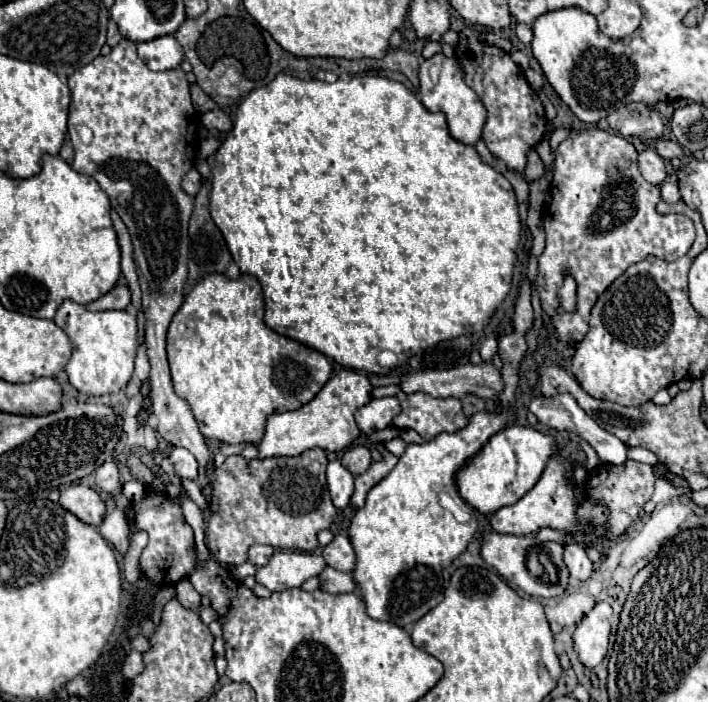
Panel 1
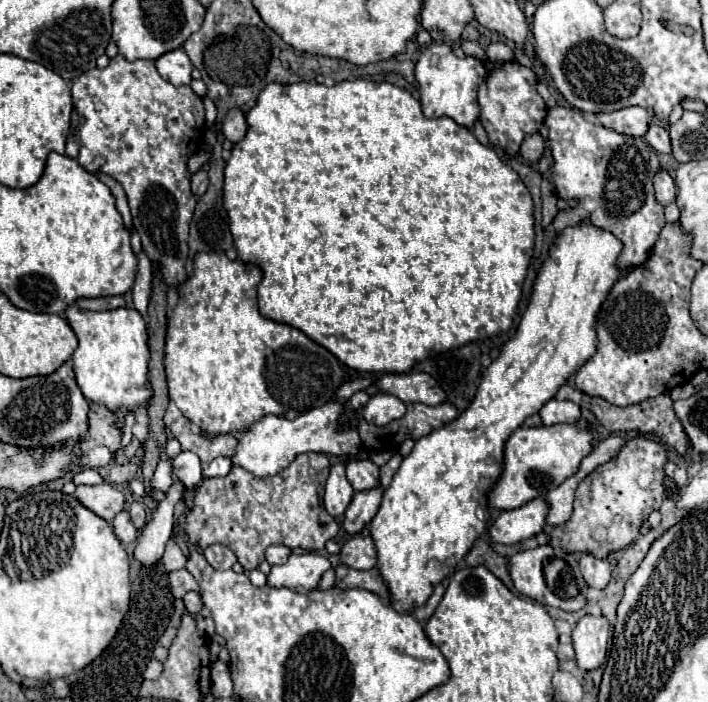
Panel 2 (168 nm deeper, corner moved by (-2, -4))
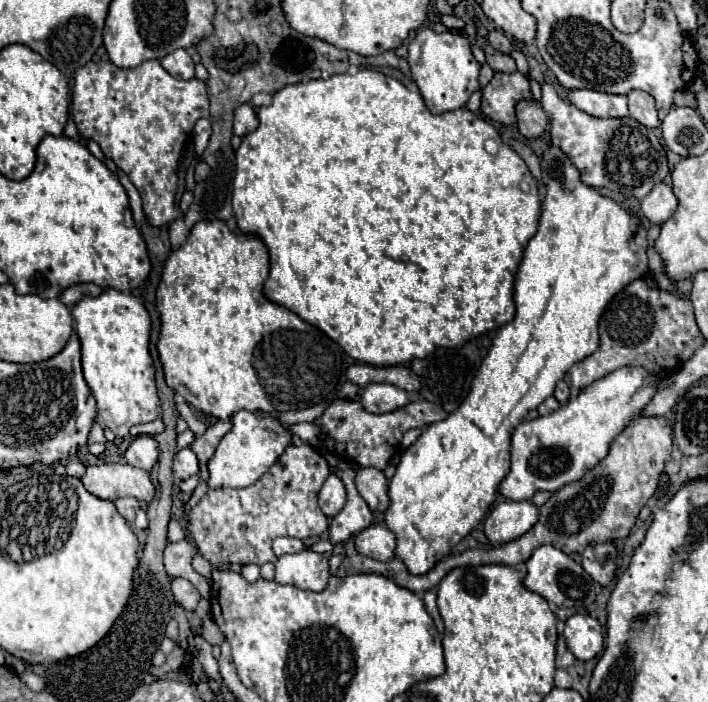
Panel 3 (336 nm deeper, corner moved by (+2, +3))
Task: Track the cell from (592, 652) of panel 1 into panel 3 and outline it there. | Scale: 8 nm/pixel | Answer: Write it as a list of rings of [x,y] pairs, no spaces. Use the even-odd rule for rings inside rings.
[[[575,614],[565,624],[565,640],[577,660],[591,660],[603,650],[603,628],[589,614]]]

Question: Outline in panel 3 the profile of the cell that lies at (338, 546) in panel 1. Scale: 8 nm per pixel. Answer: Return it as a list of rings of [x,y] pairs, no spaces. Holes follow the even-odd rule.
[[[371,524],[369,528],[361,530],[359,534],[355,534],[353,542],[357,552],[367,558],[381,562],[393,558],[395,536],[391,536],[391,532],[387,532],[387,528],[383,528],[381,524]]]

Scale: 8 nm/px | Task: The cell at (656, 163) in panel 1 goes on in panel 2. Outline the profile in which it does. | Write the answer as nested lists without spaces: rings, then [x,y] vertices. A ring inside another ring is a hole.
[[[659,171],[655,175],[655,199],[659,205],[667,207],[669,203],[675,201],[675,181],[671,179],[671,175],[667,171]]]

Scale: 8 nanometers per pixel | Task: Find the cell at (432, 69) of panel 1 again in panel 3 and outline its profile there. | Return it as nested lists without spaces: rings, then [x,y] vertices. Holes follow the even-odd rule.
[[[431,28],[421,30],[409,44],[407,60],[411,66],[411,76],[419,86],[419,92],[431,114],[465,108],[469,96],[481,88],[479,84],[481,64],[473,58],[469,40],[459,32],[447,30],[443,34],[437,34]]]

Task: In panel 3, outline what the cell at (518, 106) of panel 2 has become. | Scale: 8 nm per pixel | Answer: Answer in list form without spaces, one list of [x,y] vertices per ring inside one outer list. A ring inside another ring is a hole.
[[[497,72],[493,80],[483,88],[481,98],[481,116],[491,122],[501,122],[505,126],[517,124],[517,112],[515,106],[521,100],[531,100],[531,86],[529,76],[523,72]]]

